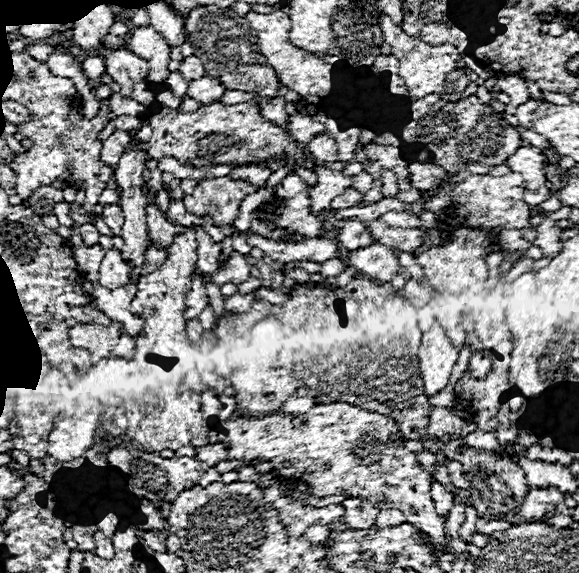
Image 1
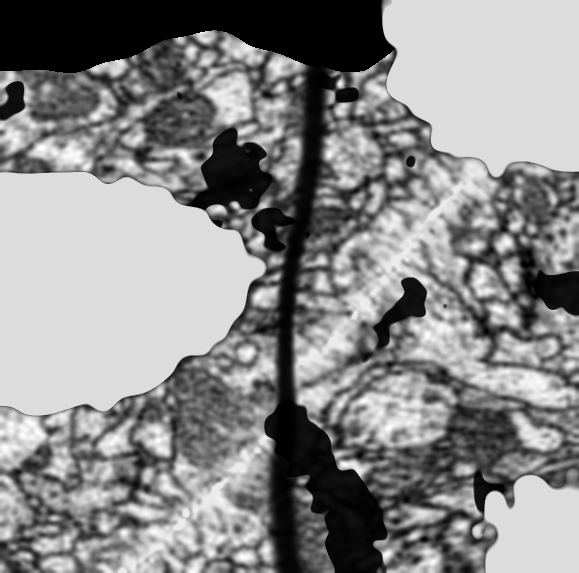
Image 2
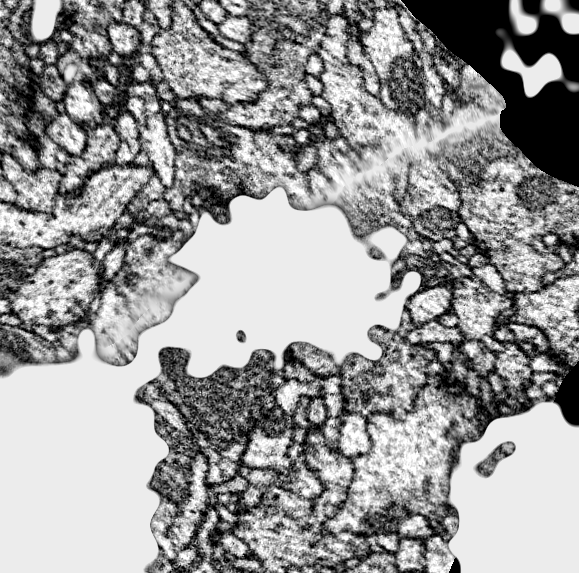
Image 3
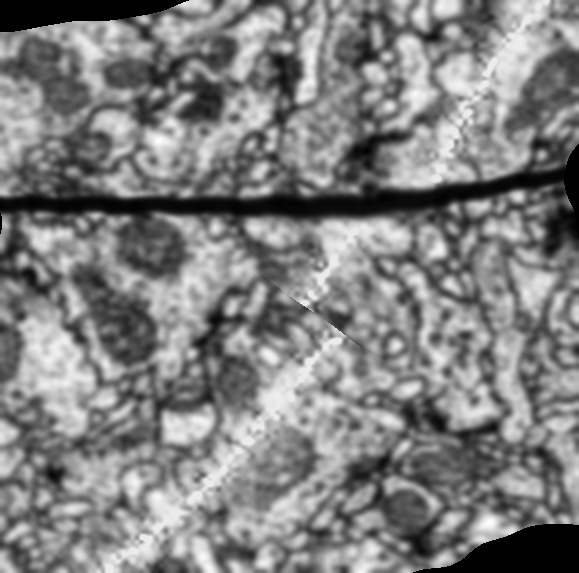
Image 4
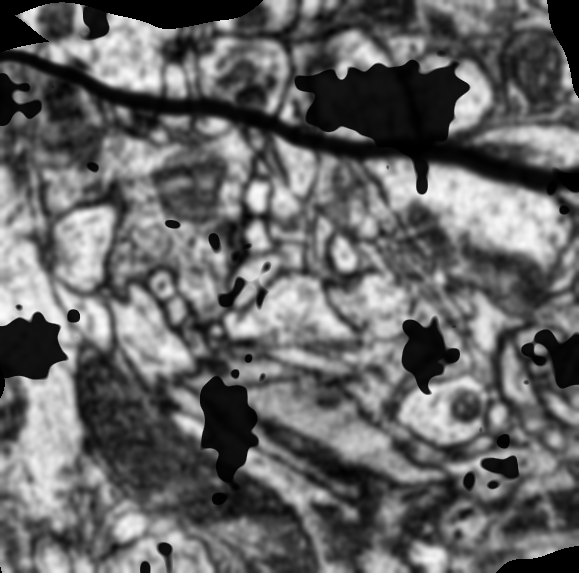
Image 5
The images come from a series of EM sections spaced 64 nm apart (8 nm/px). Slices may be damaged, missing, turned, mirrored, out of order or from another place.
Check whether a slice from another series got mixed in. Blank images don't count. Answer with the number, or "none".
5

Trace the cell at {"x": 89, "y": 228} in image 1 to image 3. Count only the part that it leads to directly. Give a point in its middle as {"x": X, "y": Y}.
{"x": 52, "y": 84}

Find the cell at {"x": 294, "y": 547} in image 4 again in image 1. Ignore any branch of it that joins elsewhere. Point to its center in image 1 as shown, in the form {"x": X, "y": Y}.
{"x": 359, "y": 514}

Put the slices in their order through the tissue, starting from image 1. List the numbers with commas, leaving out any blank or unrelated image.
1, 2, 3, 4

